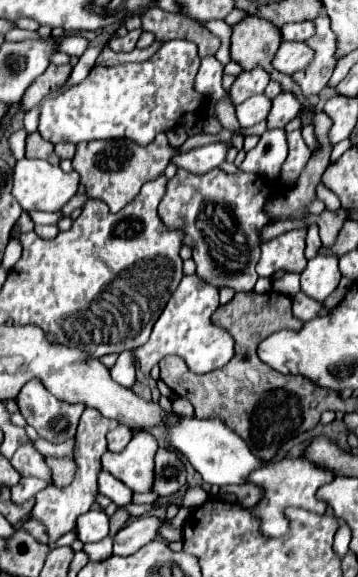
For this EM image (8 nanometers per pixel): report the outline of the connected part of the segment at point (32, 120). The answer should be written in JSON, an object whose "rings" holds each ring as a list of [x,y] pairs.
{"rings":[[[42,100],[42,102],[40,102],[36,107],[25,113],[23,124],[28,134],[37,131],[39,123],[39,110],[44,102],[46,102],[46,100]]]}

